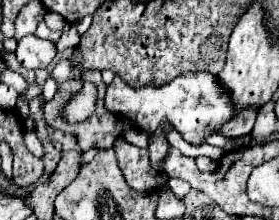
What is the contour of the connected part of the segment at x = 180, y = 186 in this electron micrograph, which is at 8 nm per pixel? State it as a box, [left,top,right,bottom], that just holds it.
[168,178,191,199]

